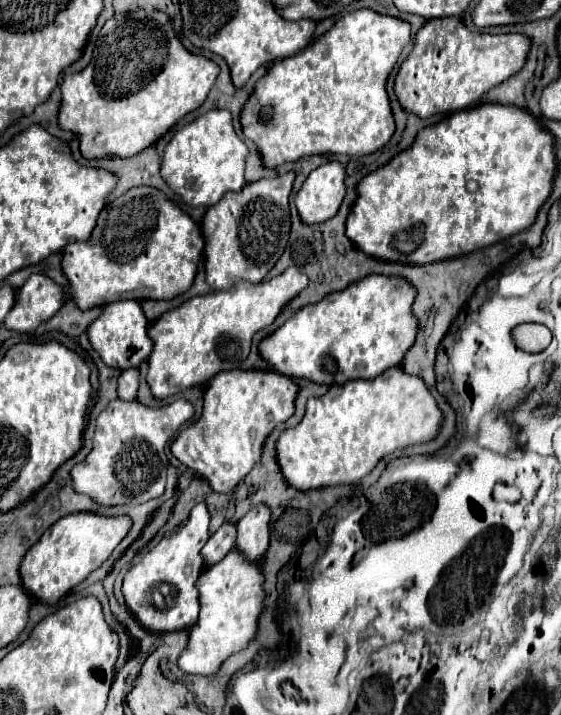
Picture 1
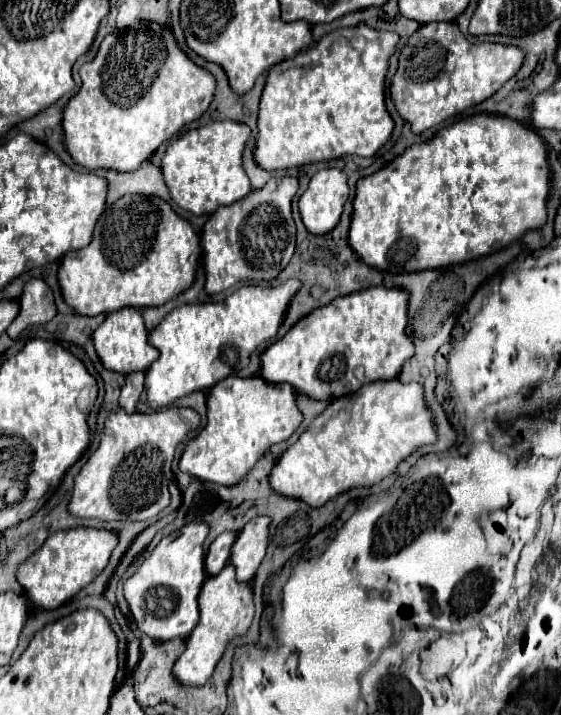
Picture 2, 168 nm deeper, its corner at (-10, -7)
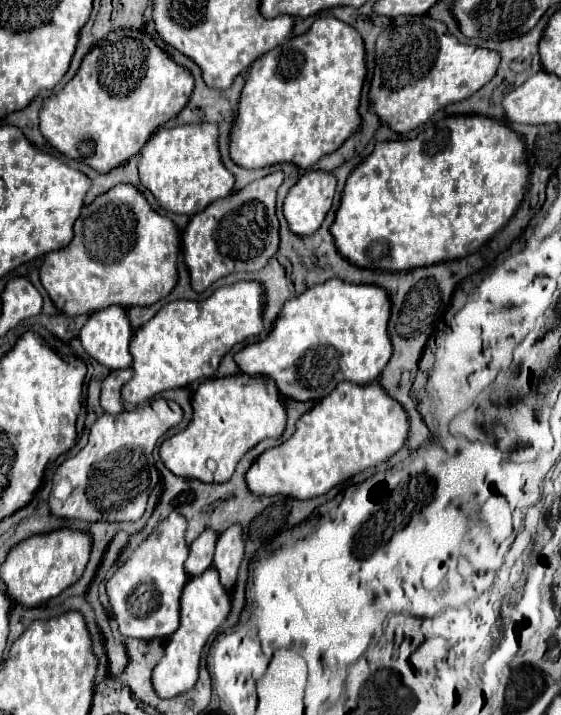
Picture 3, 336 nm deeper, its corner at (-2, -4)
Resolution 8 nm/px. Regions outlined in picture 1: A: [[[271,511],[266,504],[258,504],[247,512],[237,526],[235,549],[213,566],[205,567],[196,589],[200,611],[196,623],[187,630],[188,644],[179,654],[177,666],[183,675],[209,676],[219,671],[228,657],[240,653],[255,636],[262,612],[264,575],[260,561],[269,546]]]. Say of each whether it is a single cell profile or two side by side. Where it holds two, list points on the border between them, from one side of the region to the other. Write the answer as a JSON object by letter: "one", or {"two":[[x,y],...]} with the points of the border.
{"A":{"two":[[234,549],[237,549],[249,561],[259,562]]}}

